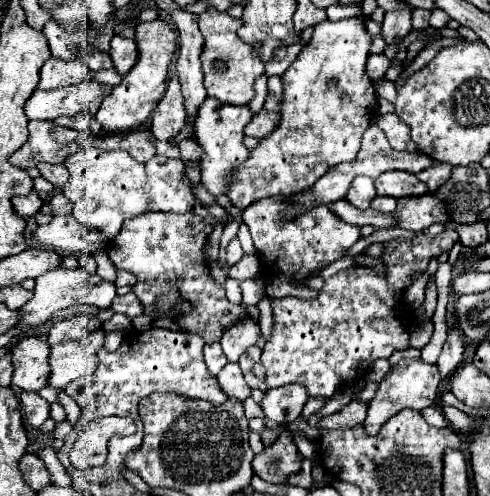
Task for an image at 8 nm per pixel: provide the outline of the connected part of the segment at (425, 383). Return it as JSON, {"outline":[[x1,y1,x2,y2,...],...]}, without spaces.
{"outline":[[402,358,392,370,390,374,386,374,378,386,376,396,372,398,372,402,368,404,368,416,366,416,366,430,368,434,378,434,380,426,394,414,398,414,404,408,412,408,412,410,422,410,426,406,434,404,436,392,438,392,438,384,440,384,440,374,436,364,428,364,422,358,418,360,410,360,410,358]]}

